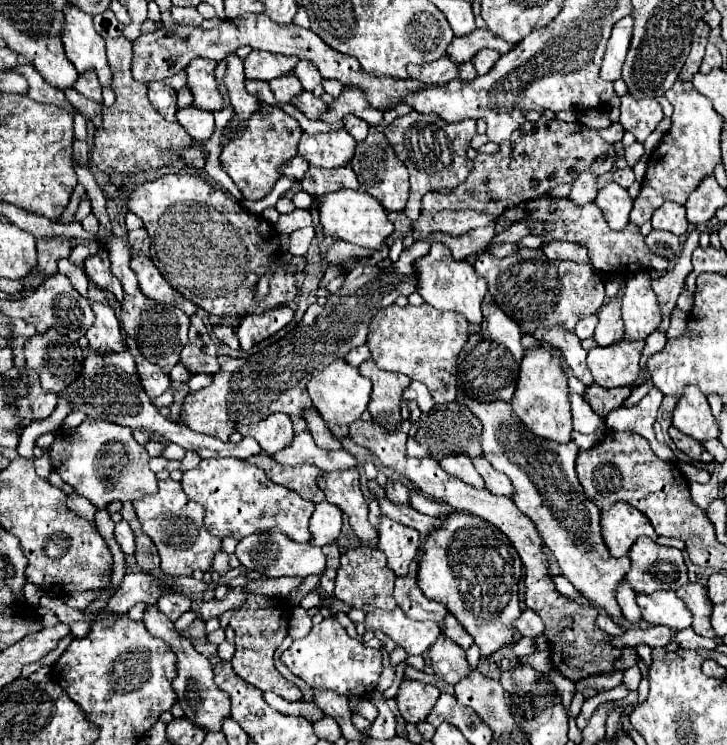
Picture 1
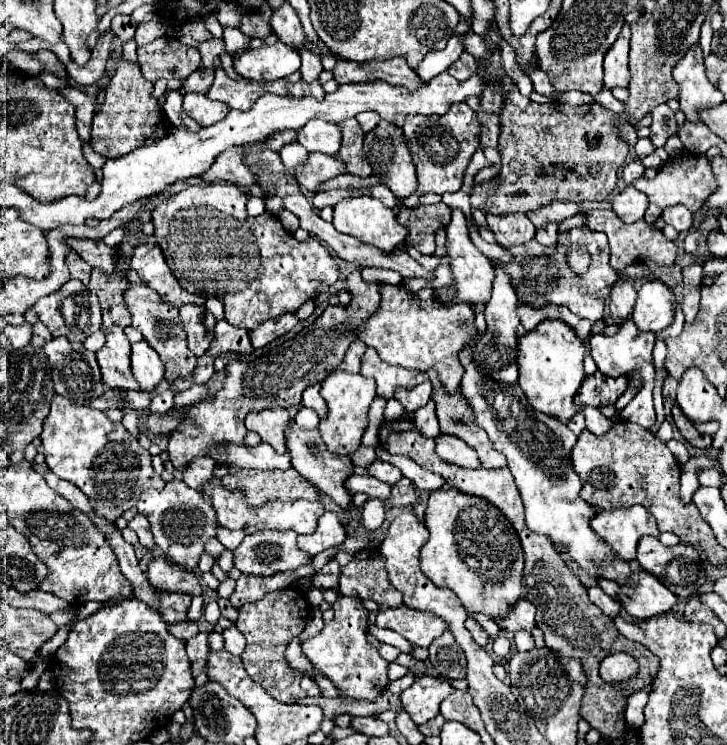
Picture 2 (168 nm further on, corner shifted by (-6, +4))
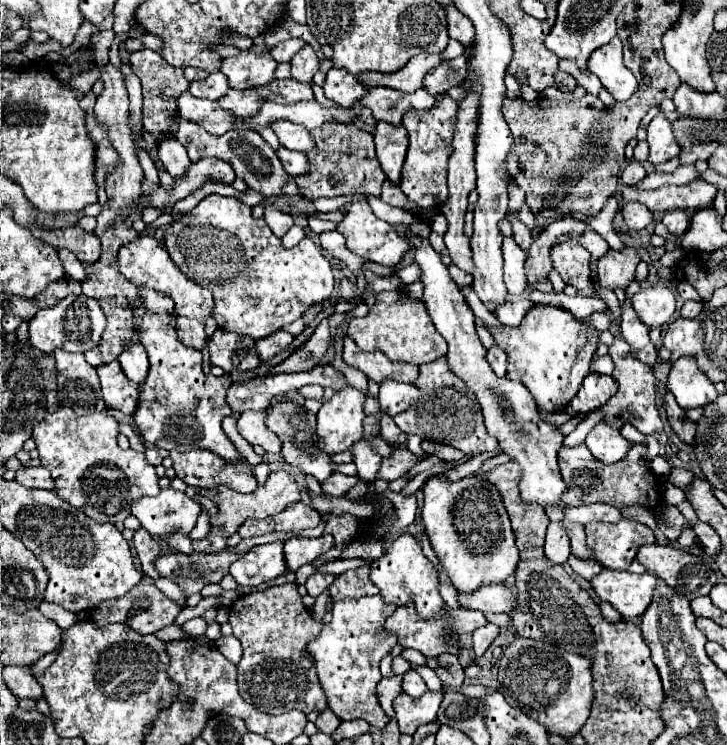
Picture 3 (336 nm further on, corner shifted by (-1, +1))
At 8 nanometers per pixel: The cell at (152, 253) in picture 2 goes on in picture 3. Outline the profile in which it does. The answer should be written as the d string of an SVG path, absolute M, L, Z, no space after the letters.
M142 235L136 241L124 245L118 253L118 263L122 267L122 275L126 279L130 279L134 285L146 285L150 289L166 293L176 303L176 315L196 319L196 321L204 321L204 319L212 317L212 311L214 311L212 291L204 289L204 287L192 283L188 277L184 277L184 273L172 263L170 255L166 253L164 245L158 239L154 239L150 235Z

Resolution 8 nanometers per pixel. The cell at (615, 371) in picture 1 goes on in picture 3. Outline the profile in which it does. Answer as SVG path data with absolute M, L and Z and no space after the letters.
M626 299L626 303L622 305L622 321L620 321L620 333L624 335L624 339L630 345L630 351L636 359L644 361L646 365L654 365L656 363L656 347L650 341L648 335L648 327L642 325L642 321L638 319L638 315L634 313L630 301Z

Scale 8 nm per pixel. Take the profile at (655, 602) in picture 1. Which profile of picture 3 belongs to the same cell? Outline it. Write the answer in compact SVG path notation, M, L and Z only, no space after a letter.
M606 567L592 579L596 595L608 601L626 621L644 615L656 593L656 583L658 579L652 573L634 575L630 571L612 571Z

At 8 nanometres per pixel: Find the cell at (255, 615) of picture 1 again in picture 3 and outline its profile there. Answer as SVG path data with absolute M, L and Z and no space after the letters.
M296 583L240 597L230 607L230 625L244 649L238 663L238 685L240 695L248 703L270 715L292 709L304 713L326 709L326 695L318 683L314 661L306 651L306 645L320 633L322 623L316 623L304 607Z

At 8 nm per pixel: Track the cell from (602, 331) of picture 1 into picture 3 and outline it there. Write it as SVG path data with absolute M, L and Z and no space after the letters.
M626 247L624 251L608 251L608 255L598 261L598 287L624 291L634 281L638 263L640 257L632 247Z

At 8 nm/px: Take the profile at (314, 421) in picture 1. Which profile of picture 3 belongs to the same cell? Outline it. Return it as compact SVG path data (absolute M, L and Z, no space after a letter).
M304 385L300 389L300 395L302 397L308 397L308 399L316 399L316 401L322 401L322 395L324 395L324 387L320 385Z

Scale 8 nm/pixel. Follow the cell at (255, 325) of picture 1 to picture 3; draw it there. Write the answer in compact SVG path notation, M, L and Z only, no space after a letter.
M280 329L280 331L276 331L276 333L268 335L268 337L264 337L264 339L258 339L258 341L256 341L256 353L258 353L258 357L260 357L262 361L268 361L268 359L274 357L276 353L280 353L284 347L288 347L288 345L292 343L292 339L294 339L294 337L292 337L288 331Z

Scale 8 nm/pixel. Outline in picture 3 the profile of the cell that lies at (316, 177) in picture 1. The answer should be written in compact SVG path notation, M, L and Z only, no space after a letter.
M280 147L276 153L278 153L284 169L286 169L292 177L304 175L304 173L308 171L308 155L306 155L306 153L290 151L290 149L284 149L284 147Z

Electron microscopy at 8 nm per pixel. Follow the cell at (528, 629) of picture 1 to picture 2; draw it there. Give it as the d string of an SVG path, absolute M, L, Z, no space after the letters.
M521 598L509 608L509 612L503 618L499 618L497 624L509 632L533 630L535 628L535 606Z

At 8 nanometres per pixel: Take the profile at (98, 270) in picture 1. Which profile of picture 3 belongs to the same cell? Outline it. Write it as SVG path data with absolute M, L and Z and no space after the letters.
M78 225L76 227L68 227L68 229L54 229L54 231L46 231L46 229L32 229L32 233L56 247L56 249L68 249L72 251L82 263L96 263L100 259L100 239L96 239L92 233L82 231Z

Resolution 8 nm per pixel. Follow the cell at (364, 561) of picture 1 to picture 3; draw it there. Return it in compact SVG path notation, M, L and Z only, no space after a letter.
M362 565L358 569L346 571L334 579L330 585L330 597L332 601L338 599L350 599L350 597L362 597L362 595L376 595L380 589L370 579L370 567Z

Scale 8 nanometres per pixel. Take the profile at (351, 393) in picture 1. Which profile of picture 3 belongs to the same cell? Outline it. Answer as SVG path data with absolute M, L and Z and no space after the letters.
M346 385L320 407L316 435L322 451L334 455L364 439L364 401L362 391Z

